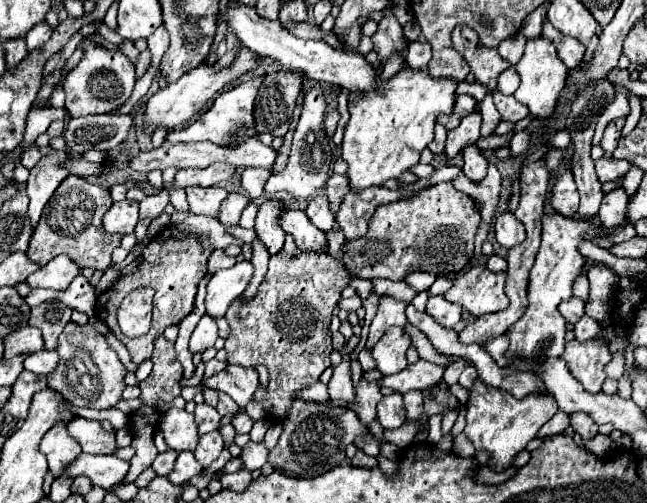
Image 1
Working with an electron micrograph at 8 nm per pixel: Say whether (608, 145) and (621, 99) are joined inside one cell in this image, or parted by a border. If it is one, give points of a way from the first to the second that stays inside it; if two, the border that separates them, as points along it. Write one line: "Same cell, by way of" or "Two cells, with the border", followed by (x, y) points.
Two cells, with the border (599, 145), (602, 140), (604, 130), (608, 126), (608, 124), (617, 118), (626, 117)

